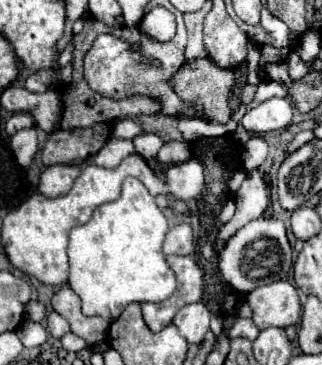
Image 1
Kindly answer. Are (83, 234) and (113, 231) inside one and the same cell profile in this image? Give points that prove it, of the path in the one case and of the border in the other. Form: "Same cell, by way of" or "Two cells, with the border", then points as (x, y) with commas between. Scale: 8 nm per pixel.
Same cell, by way of (100, 245)

